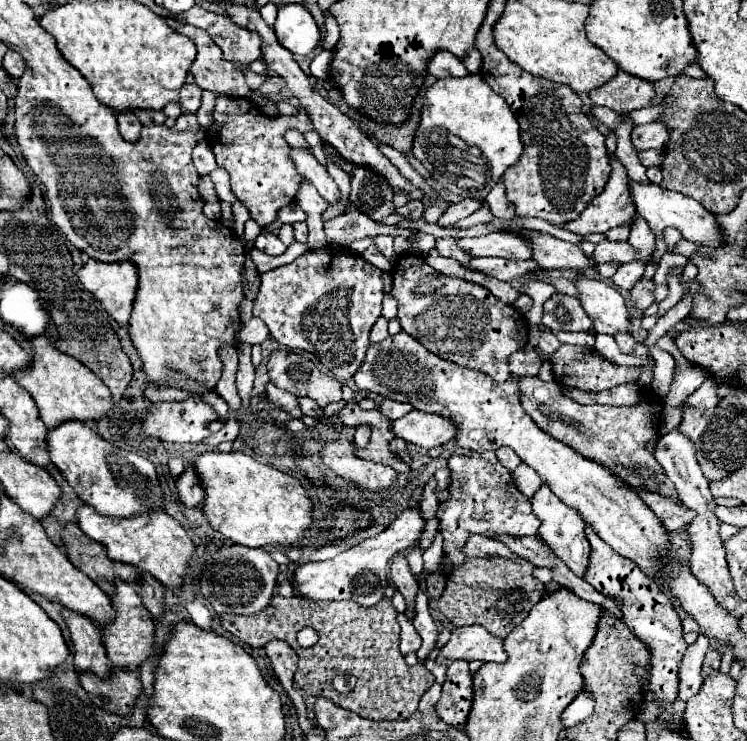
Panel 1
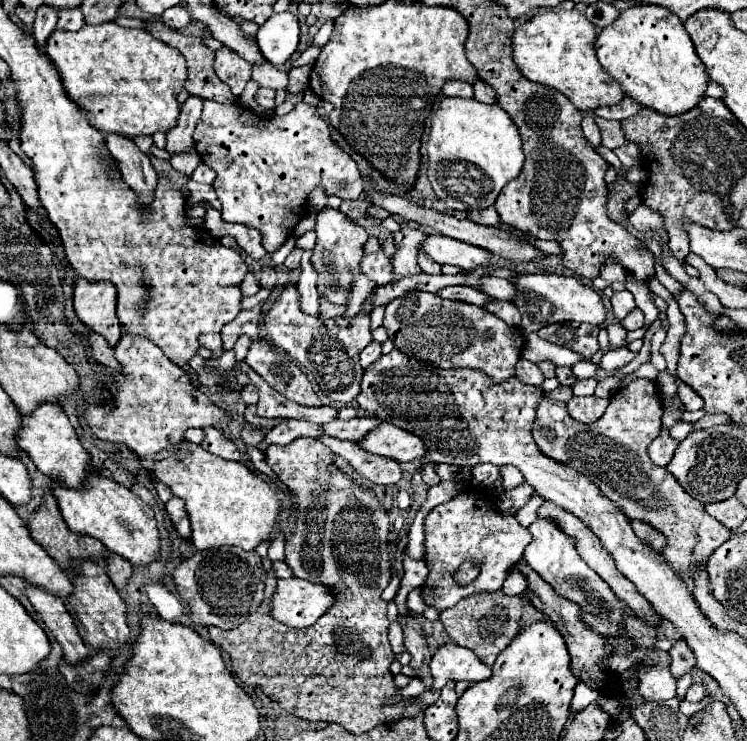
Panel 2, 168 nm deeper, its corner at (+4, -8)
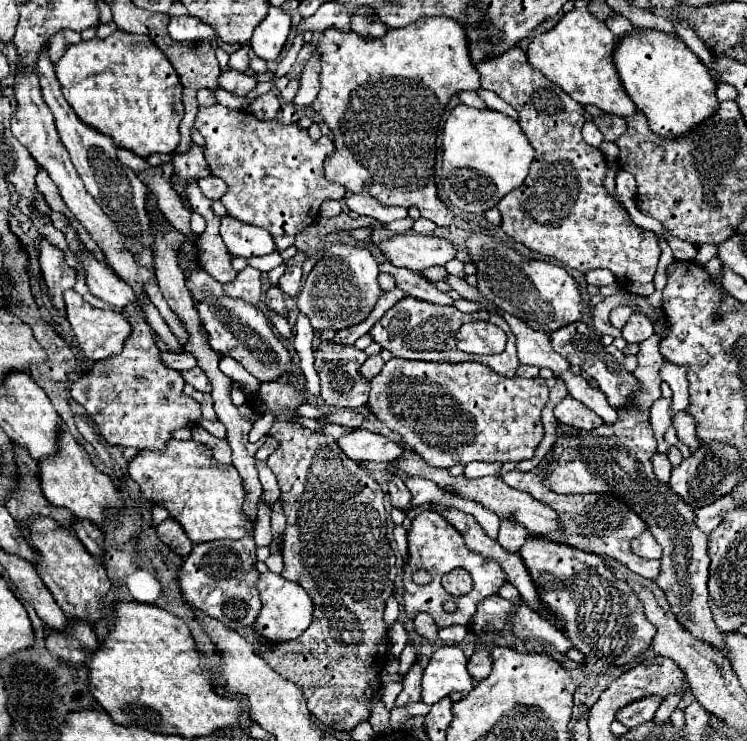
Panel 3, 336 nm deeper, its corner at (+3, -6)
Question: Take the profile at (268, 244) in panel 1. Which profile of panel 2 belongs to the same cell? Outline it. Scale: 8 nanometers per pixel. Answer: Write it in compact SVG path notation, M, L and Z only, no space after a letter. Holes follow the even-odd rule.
M262 265L262 269L258 271L258 279L262 287L274 289L276 287L276 275L274 275L274 267L272 265Z

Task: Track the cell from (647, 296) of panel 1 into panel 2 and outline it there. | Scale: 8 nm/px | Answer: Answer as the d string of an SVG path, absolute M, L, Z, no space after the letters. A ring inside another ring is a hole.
M634 307L624 319L622 319L622 327L626 329L626 331L634 331L634 329L638 329L638 327L642 327L644 325L644 313L638 309L638 307Z

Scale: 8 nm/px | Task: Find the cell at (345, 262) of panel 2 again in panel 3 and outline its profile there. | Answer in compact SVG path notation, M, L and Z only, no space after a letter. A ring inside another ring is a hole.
M333 243L323 251L323 257L317 261L303 289L299 291L297 309L305 317L309 317L313 331L319 333L359 325L371 315L383 295L383 289L377 283L379 273L379 265L367 249L351 247L345 243Z

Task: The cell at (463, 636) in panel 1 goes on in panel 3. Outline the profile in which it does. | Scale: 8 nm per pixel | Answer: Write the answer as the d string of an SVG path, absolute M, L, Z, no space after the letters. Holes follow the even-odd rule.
M441 647L433 653L423 671L421 701L433 705L455 691L471 691L473 677L467 671L467 657L459 647Z

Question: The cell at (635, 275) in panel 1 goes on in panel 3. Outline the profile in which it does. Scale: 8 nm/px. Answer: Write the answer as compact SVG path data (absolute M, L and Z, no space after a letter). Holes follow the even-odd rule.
M615 307L615 309L611 311L609 323L613 323L613 327L621 329L621 327L623 327L623 323L631 317L631 313L633 313L633 311L629 311L629 307Z

